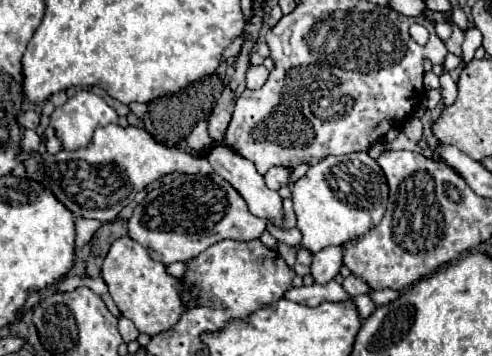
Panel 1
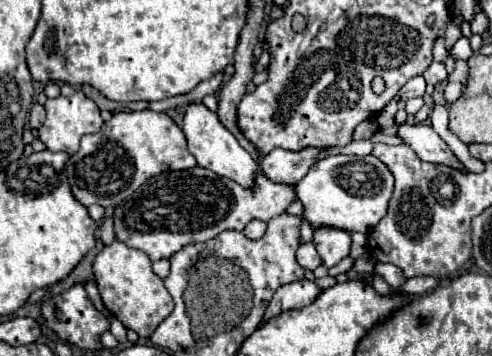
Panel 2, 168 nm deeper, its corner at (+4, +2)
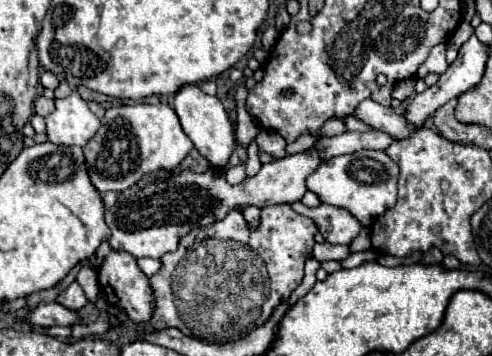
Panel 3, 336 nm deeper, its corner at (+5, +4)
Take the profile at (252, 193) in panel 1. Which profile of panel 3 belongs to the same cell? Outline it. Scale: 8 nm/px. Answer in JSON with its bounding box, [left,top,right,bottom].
[173,84,235,168]

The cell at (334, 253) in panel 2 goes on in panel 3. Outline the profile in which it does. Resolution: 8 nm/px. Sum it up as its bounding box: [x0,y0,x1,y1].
[291,202,359,244]

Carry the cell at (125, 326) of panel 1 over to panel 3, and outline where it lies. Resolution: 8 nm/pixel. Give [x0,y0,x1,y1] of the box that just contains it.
[77,266,99,302]

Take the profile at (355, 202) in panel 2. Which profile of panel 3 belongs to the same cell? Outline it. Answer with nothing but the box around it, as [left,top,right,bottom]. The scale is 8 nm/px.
[307,150,399,226]

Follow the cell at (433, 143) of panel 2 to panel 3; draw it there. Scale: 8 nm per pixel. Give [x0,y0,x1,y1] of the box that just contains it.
[353,100,419,140]

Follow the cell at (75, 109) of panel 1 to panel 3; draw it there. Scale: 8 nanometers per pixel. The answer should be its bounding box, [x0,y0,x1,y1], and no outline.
[45,92,99,146]

